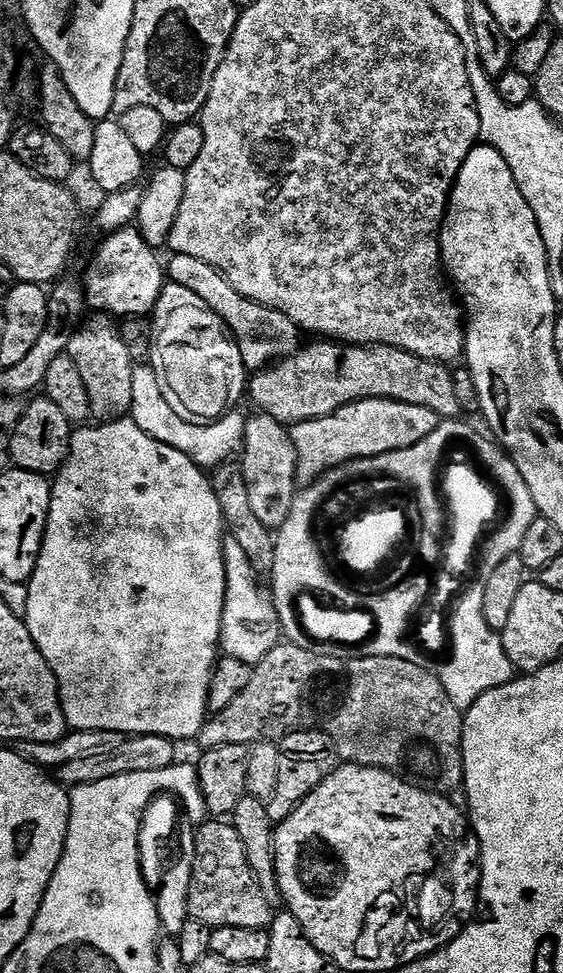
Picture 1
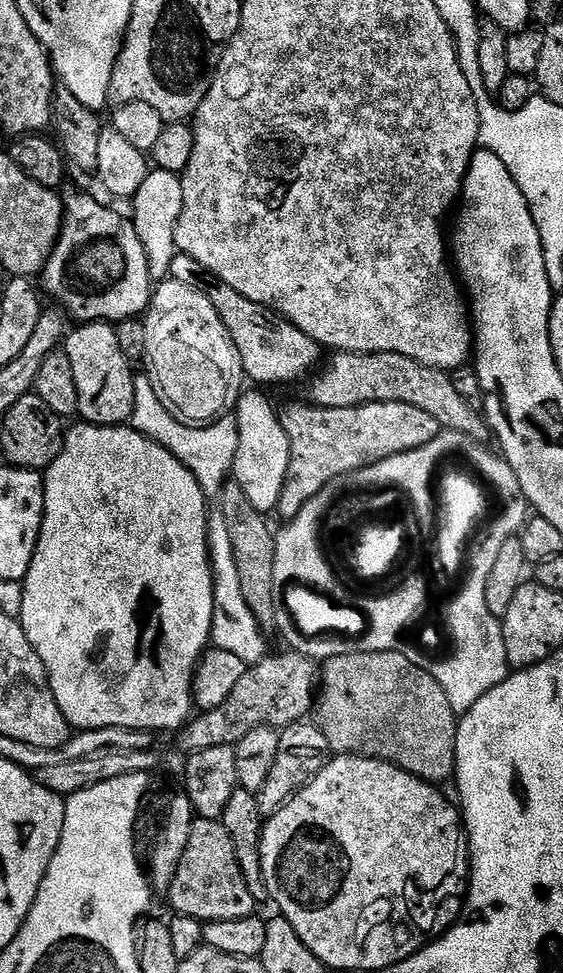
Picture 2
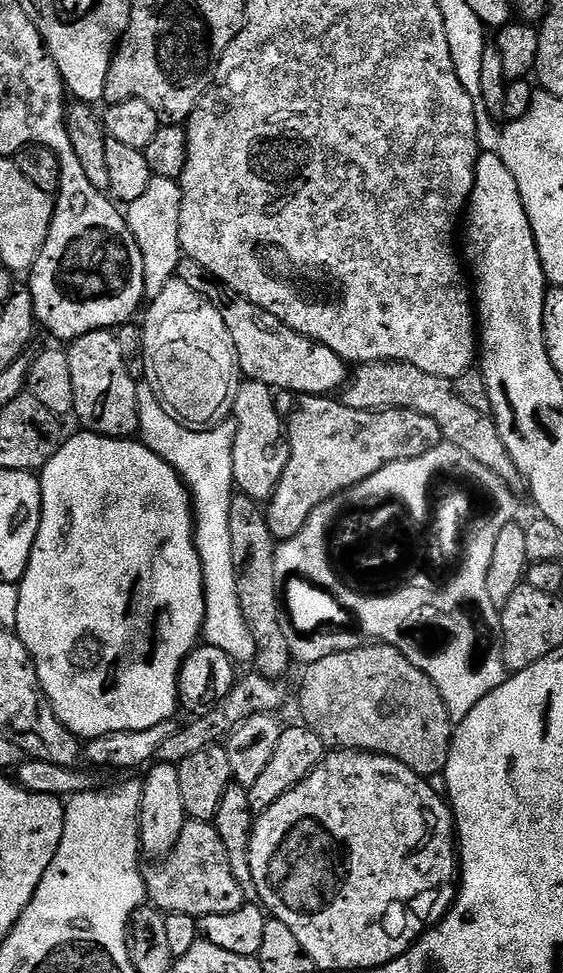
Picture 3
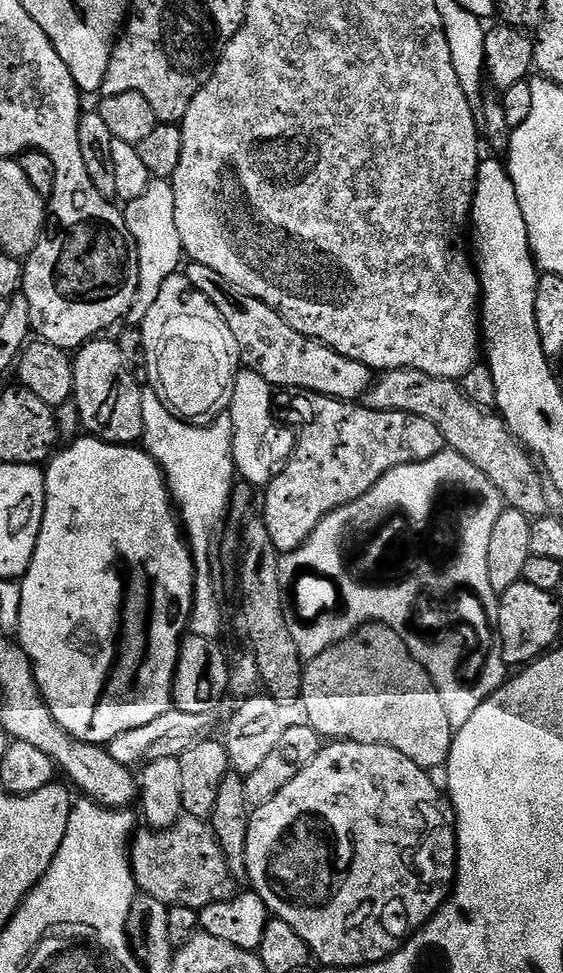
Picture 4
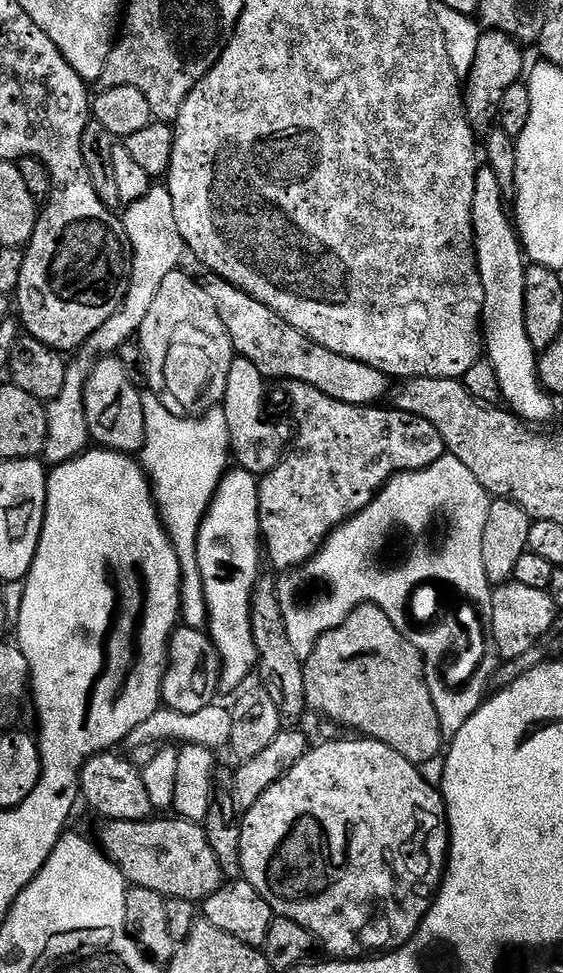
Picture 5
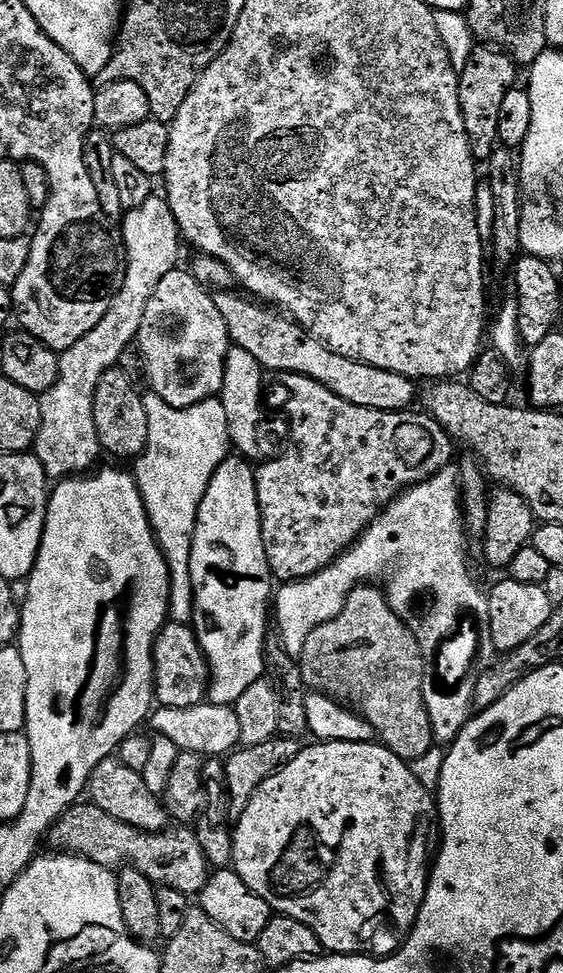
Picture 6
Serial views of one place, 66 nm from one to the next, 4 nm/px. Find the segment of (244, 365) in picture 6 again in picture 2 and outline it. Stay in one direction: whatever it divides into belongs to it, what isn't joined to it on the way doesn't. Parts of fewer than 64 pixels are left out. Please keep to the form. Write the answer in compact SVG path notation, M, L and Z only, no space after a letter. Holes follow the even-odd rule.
M245 391L236 403L234 415L238 422L238 454L234 458L231 475L238 486L250 498L254 510L265 514L276 512L282 498L282 486L290 466L290 438L280 425L280 412L266 397L263 391Z

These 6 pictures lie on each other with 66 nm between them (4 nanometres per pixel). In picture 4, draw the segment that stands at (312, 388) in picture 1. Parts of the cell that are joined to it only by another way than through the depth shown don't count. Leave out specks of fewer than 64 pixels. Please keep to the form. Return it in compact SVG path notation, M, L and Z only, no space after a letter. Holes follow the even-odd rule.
M399 368L379 373L362 400L375 412L409 412L418 418L426 418L426 422L434 422L434 426L442 430L445 445L462 454L462 458L474 462L474 466L478 466L478 470L498 486L507 507L516 508L530 518L545 515L545 481L538 471L537 461L512 435L504 419L495 411L474 406L457 381L434 378L422 374L422 370Z

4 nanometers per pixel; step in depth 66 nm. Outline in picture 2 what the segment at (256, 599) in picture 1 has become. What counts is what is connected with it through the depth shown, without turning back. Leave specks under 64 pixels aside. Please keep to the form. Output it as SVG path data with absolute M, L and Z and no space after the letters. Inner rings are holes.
M218 510L213 511L208 517L208 554L212 557L212 581L216 603L211 643L242 658L244 664L259 664L269 655L269 637L261 628L258 618L254 618L254 614L250 612L246 598L242 596L242 581L238 578L238 565L234 562L234 545L230 543L230 530L226 530L226 518L222 518Z

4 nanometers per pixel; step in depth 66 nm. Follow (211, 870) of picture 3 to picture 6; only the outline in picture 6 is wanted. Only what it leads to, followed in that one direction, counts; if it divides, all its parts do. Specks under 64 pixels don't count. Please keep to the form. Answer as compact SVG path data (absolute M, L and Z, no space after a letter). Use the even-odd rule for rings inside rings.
M77 802L57 820L56 825L48 831L46 844L49 849L60 854L81 856L98 866L109 870L119 870L125 866L138 870L150 878L150 882L157 888L169 888L186 894L189 898L195 897L206 886L210 875L210 865L206 854L202 854L202 846L198 842L195 831L188 826L180 826L173 830L163 832L143 832L118 818L110 818L106 810L102 810L97 804L91 802Z

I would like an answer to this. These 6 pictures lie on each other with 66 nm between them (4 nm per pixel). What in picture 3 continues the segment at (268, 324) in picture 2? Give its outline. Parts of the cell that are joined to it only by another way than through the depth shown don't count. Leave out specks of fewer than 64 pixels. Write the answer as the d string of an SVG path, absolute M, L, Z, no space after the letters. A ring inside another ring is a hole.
M184 258L176 268L176 276L190 290L202 294L222 314L230 338L234 338L234 350L238 350L241 373L247 379L262 382L267 388L292 392L296 396L326 396L336 394L347 384L350 375L349 365L330 346L308 336L290 330L286 322L274 318L266 310L254 306L249 300L241 300L230 291L221 280L216 280L206 266Z

